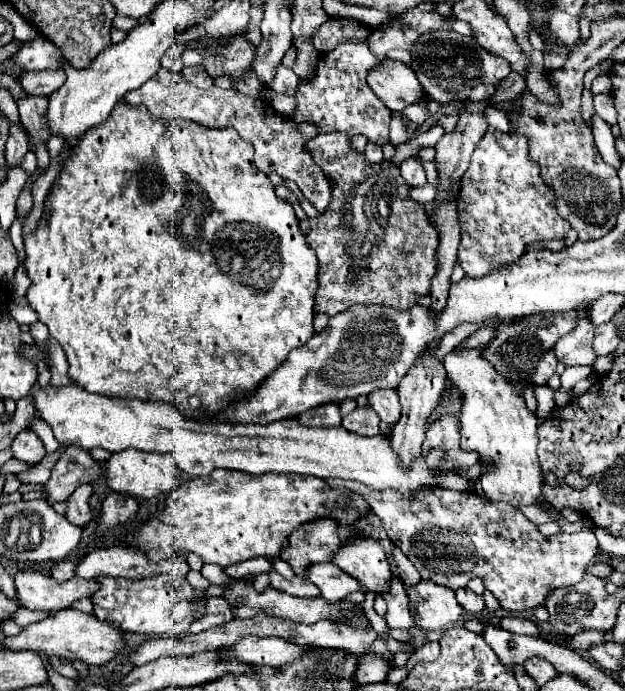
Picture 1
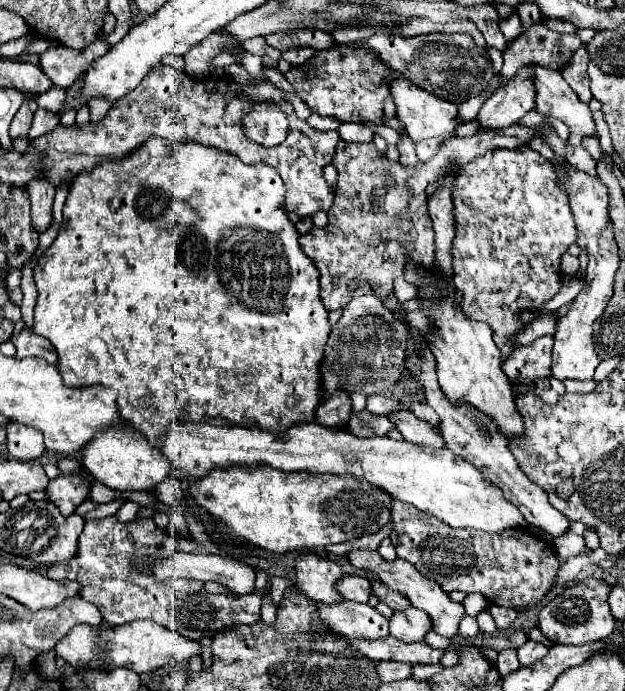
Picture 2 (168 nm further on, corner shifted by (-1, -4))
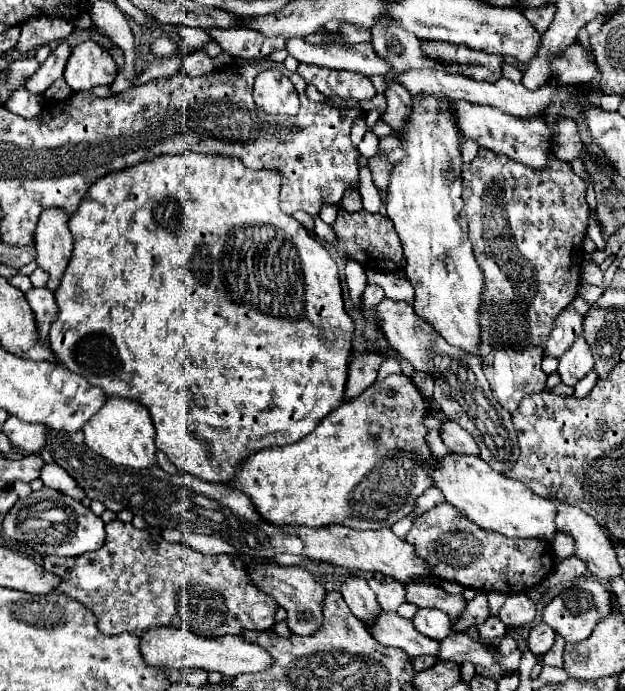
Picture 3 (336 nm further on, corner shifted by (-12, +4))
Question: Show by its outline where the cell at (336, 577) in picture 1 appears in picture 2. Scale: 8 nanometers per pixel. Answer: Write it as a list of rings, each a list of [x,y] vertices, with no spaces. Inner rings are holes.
[[[343,576],[341,578],[341,596],[345,600],[353,600],[353,602],[369,602],[371,596],[371,582],[367,578],[361,576]]]

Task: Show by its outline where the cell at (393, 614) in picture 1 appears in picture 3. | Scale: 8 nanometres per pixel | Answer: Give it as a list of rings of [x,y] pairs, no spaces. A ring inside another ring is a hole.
[[[428,608],[418,610],[416,616],[412,618],[416,630],[434,640],[444,640],[452,632],[450,622],[452,620],[442,610],[428,610]]]

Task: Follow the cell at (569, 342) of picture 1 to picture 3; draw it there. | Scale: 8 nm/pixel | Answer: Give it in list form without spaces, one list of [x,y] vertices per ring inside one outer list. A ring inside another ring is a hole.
[[[578,336],[570,350],[560,356],[558,360],[558,374],[560,380],[568,386],[574,386],[580,378],[584,378],[594,368],[594,358],[588,342],[584,342],[584,336]]]

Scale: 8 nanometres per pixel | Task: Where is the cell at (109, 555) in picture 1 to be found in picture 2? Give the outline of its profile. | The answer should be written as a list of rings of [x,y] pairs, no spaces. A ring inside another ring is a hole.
[[[177,552],[171,558],[159,558],[157,564],[153,564],[153,574],[159,580],[167,578],[191,578],[191,580],[201,580],[201,582],[219,582],[225,588],[229,588],[235,594],[251,594],[255,590],[255,570],[253,566],[233,560],[233,558],[221,558],[221,556],[199,556],[199,554],[183,554]]]

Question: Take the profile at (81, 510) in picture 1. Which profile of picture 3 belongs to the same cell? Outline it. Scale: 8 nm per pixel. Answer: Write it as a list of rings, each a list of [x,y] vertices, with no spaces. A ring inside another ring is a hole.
[[[46,464],[42,474],[40,474],[40,480],[44,482],[44,486],[54,488],[54,490],[58,490],[62,494],[68,494],[70,498],[82,500],[86,496],[84,490],[76,484],[76,480],[64,468],[60,468],[58,464]]]

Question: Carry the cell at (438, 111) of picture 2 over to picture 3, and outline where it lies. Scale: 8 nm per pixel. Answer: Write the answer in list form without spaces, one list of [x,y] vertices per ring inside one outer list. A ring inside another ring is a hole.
[[[450,100],[450,104],[454,106],[452,114],[456,118],[456,126],[462,138],[474,140],[476,144],[486,146],[490,150],[502,152],[508,158],[522,162],[526,166],[532,166],[532,168],[546,166],[548,154],[552,152],[552,148],[550,148],[550,130],[542,118],[516,118],[490,106],[480,106],[480,104],[460,102],[460,100]]]

